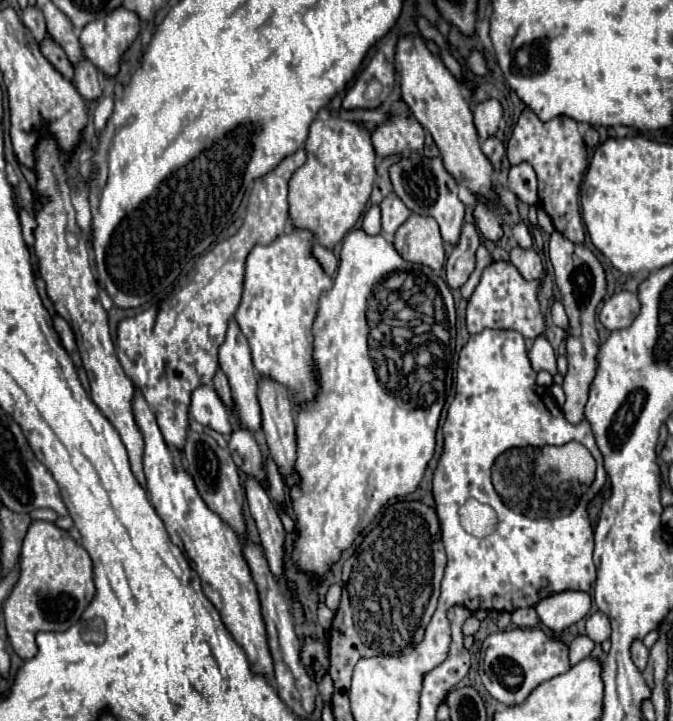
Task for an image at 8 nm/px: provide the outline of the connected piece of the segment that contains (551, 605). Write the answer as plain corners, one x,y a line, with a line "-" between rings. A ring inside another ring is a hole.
554,593
554,597
544,597
542,601
538,601
534,609
546,627
550,627
552,631
564,631
590,611
590,593

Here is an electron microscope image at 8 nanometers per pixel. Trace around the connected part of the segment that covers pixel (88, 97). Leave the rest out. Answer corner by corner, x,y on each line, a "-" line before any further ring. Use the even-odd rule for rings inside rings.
82,59
74,69
76,69
74,85
78,93
84,97
84,101
96,101
102,95
96,67
88,59

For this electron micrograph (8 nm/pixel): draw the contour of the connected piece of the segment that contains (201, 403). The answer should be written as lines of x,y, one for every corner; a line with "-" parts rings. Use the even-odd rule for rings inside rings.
200,385
192,393
190,417
222,435
230,435
234,431
234,423
230,421
230,409
222,403
212,385

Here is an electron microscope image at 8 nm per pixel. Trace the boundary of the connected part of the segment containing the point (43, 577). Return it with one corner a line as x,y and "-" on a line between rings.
34,521
28,529
28,535
22,545
22,557
20,557
20,579
16,587
12,589
10,597
4,603
4,623
6,633
12,649
22,659
32,659
38,653
36,647
36,633
38,631
66,631
70,625
76,625
94,597
94,581
92,581
92,561
90,555
76,545
76,541
62,529
58,529
54,523
46,521

